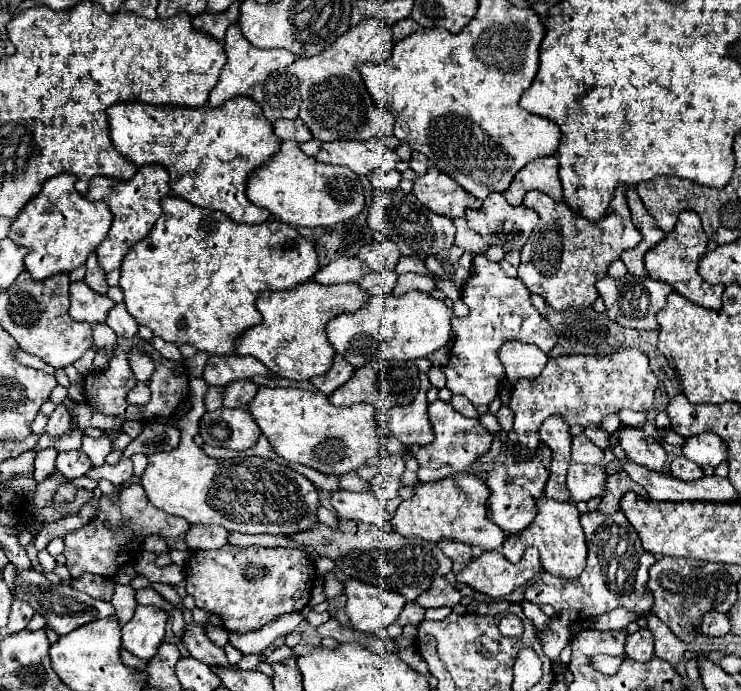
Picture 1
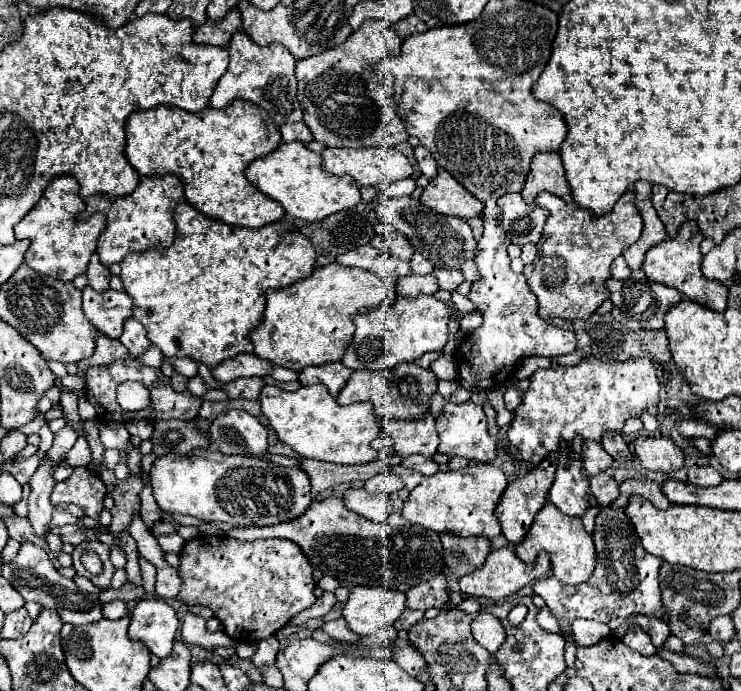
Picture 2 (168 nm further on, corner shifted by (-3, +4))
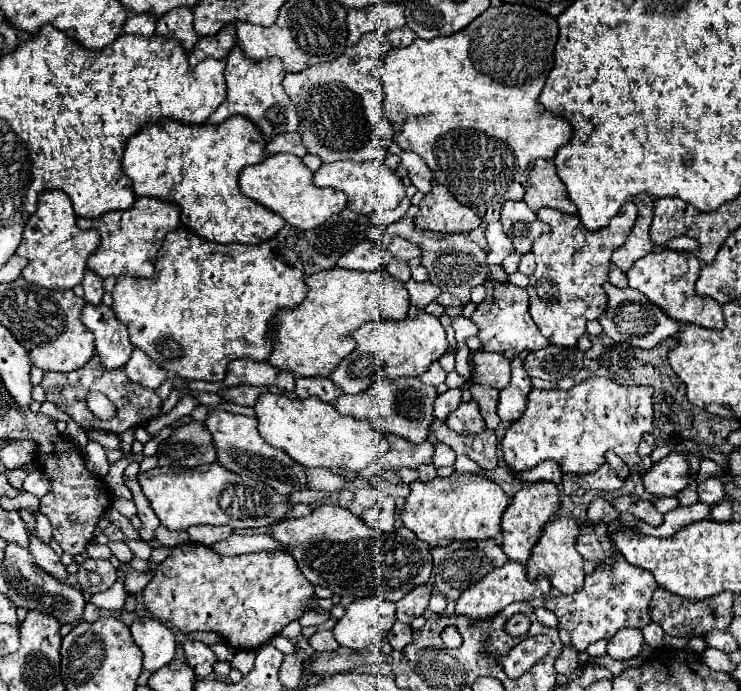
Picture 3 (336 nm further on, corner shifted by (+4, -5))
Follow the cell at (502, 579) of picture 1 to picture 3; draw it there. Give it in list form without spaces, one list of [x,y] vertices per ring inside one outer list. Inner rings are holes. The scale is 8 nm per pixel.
[[[506,562],[500,568],[490,570],[480,582],[476,582],[474,586],[470,586],[468,590],[464,590],[456,602],[456,614],[468,616],[468,618],[492,618],[494,614],[498,614],[500,610],[504,610],[504,606],[512,604],[512,602],[524,602],[524,600],[532,600],[534,596],[544,596],[550,592],[550,582],[548,578],[540,576],[534,582],[530,582],[526,578],[526,570],[520,562]]]

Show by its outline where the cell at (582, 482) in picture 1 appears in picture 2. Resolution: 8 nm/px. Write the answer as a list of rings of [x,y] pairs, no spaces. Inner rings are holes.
[[[597,473],[595,477],[589,477],[589,483],[591,483],[591,495],[603,507],[609,507],[619,497],[617,483],[607,473]]]

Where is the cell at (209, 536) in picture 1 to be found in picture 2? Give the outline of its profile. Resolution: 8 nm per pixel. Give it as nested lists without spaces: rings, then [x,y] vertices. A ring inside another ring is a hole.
[[[327,497],[313,501],[313,505],[299,515],[295,521],[287,521],[271,527],[247,527],[247,529],[225,529],[227,537],[239,541],[253,539],[289,539],[297,543],[303,555],[325,575],[335,577],[345,585],[379,585],[385,589],[407,591],[423,581],[431,581],[443,569],[443,547],[439,535],[419,525],[405,525],[393,529],[389,523],[375,523],[347,509],[341,497]]]

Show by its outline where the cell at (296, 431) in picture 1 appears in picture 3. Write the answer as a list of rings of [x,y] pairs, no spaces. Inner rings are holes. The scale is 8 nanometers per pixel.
[[[264,392],[258,396],[254,410],[258,418],[258,432],[266,438],[266,442],[284,450],[304,468],[328,468],[360,474],[368,464],[388,452],[388,440],[372,430],[368,420],[342,416],[332,404],[326,404],[320,398],[300,400]]]

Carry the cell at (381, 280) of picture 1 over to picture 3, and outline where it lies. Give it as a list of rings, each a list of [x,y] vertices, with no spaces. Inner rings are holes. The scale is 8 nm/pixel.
[[[392,260],[392,262],[386,266],[386,270],[388,270],[388,274],[390,274],[392,278],[396,278],[396,280],[400,280],[400,282],[408,282],[408,280],[410,280],[410,270],[408,270],[408,266],[406,266],[404,262]]]

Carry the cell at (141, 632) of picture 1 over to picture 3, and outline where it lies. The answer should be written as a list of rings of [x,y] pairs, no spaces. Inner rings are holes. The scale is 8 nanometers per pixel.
[[[136,618],[130,632],[144,654],[144,668],[148,672],[156,672],[174,658],[174,632],[164,622],[154,618]]]

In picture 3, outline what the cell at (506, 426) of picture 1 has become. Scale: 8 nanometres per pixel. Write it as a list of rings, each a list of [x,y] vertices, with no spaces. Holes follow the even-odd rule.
[[[520,358],[512,360],[512,378],[510,384],[506,388],[500,390],[500,398],[498,398],[498,416],[502,422],[514,422],[516,418],[520,418],[520,414],[526,410],[526,396],[532,390],[530,386],[530,378],[520,362]]]

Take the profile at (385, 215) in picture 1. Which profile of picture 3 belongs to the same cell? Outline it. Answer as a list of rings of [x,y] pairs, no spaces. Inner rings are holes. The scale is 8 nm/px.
[[[410,216],[400,218],[398,222],[390,224],[386,228],[386,232],[390,236],[400,236],[412,244],[416,244],[422,252],[420,262],[422,266],[428,270],[430,282],[440,286],[444,292],[450,292],[454,296],[458,296],[462,300],[462,304],[466,304],[470,300],[470,288],[478,286],[484,282],[488,268],[486,268],[486,252],[476,246],[476,242],[472,242],[466,234],[436,234],[432,230],[422,230],[418,228]]]

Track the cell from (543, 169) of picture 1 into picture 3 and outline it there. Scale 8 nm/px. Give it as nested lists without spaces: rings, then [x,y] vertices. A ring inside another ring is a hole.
[[[536,160],[534,168],[528,174],[524,202],[530,210],[540,210],[544,206],[556,208],[566,214],[576,214],[576,206],[568,198],[566,186],[556,174],[554,160]]]

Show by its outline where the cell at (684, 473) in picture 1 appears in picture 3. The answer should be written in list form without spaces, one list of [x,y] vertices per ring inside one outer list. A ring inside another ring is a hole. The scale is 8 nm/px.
[[[708,478],[708,480],[698,484],[696,492],[698,492],[698,500],[704,504],[720,502],[724,498],[724,484],[718,478]]]

